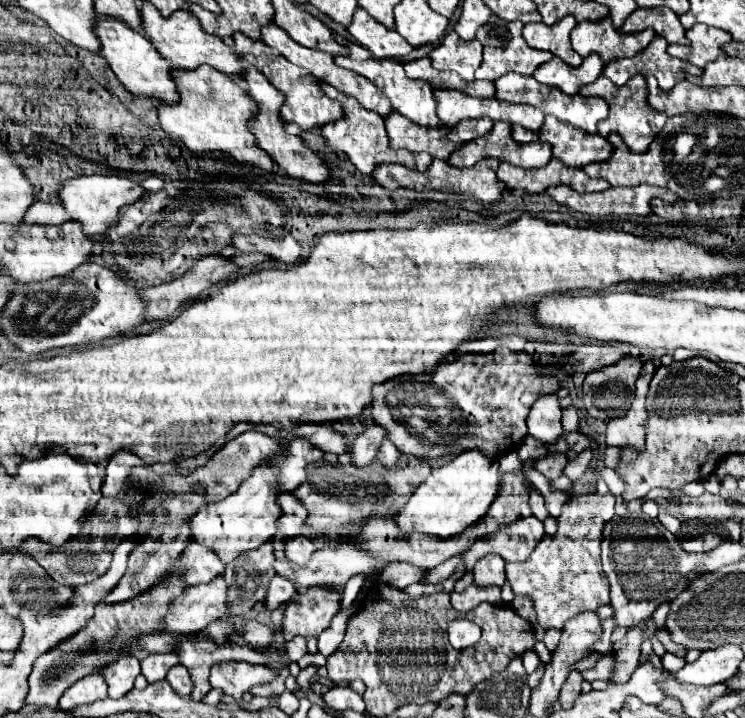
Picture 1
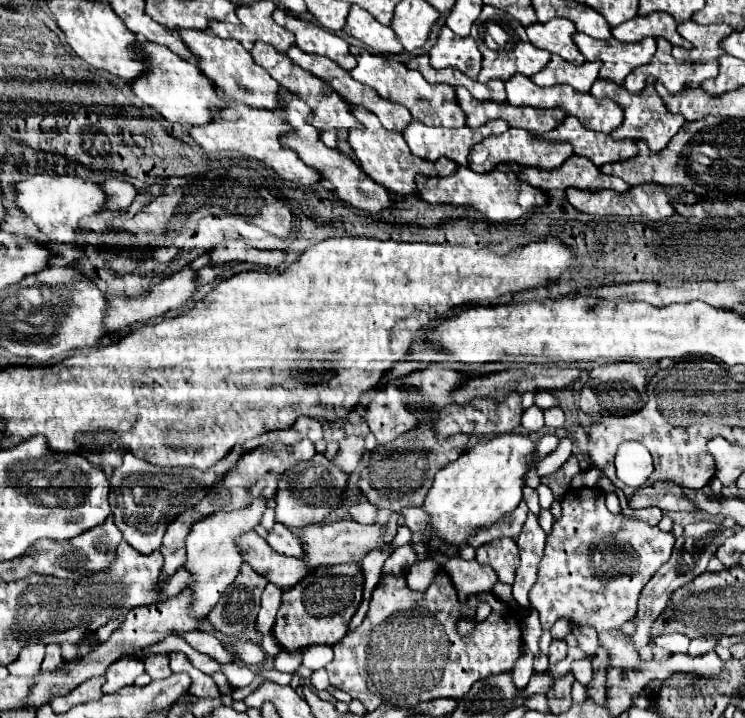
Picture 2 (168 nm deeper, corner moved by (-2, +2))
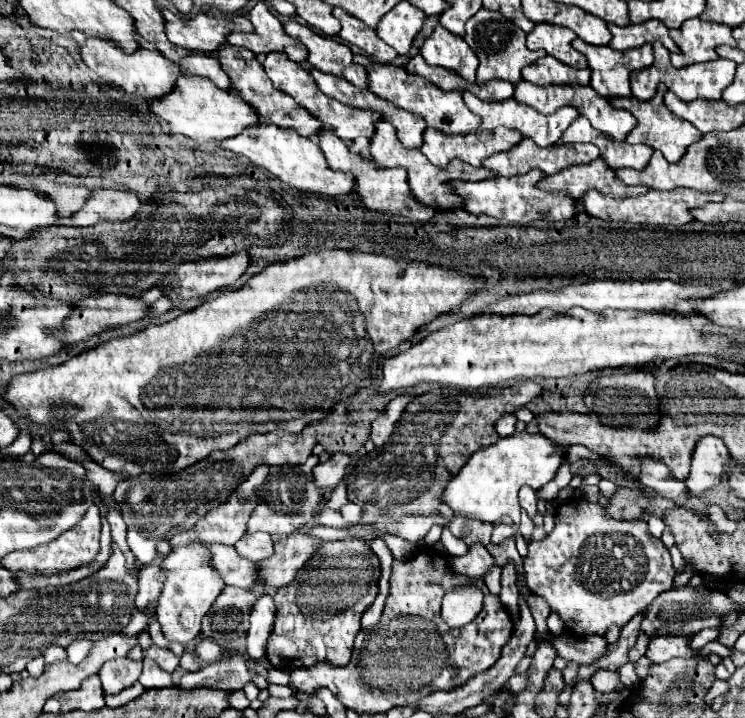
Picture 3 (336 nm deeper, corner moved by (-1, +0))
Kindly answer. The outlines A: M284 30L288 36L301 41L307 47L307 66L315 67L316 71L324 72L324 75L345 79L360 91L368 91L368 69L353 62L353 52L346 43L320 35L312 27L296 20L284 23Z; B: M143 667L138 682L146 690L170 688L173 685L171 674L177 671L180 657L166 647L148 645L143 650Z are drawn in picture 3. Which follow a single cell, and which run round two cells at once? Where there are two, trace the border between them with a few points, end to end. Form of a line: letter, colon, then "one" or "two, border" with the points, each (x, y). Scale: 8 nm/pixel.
A: one
B: two, border (144, 659), (152, 659), (170, 674)

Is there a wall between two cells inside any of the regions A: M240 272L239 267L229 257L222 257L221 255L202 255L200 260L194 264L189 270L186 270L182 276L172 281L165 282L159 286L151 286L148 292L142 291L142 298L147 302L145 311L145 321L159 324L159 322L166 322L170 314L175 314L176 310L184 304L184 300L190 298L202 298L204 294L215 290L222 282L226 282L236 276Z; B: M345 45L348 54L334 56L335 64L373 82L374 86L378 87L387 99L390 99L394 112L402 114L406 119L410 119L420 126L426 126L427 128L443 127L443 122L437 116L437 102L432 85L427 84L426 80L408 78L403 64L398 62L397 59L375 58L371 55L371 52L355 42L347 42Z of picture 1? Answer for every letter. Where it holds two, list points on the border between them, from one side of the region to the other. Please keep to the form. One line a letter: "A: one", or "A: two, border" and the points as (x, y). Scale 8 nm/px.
A: one
B: one

